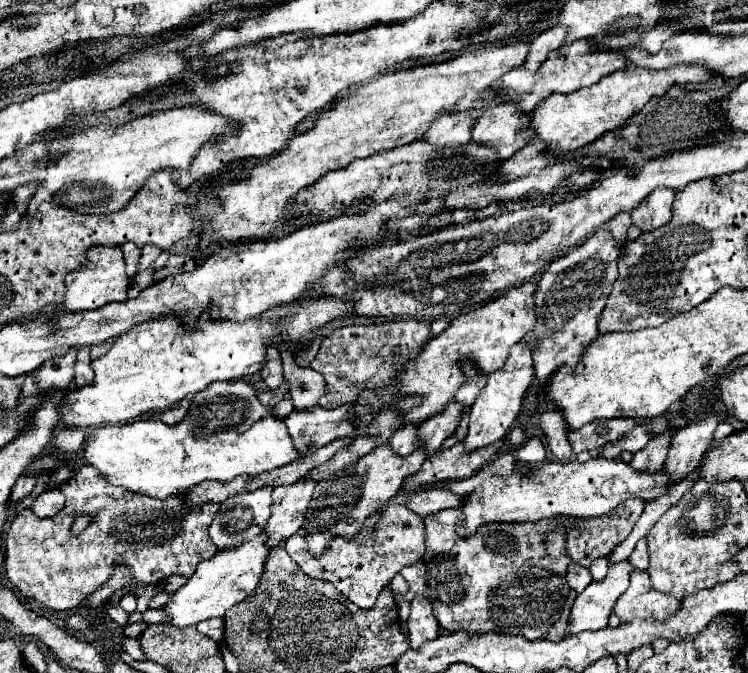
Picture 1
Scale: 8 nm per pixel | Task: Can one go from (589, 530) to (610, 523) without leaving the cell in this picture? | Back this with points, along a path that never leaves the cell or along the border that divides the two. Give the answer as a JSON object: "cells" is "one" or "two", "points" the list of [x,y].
{"cells":"one","points":[[598,522]]}

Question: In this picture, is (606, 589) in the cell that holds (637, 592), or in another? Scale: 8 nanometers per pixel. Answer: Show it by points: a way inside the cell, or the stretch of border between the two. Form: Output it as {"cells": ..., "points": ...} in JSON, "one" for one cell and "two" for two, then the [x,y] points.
{"cells":"two","points":[[614,612],[619,596],[629,587],[630,575],[634,569]]}

